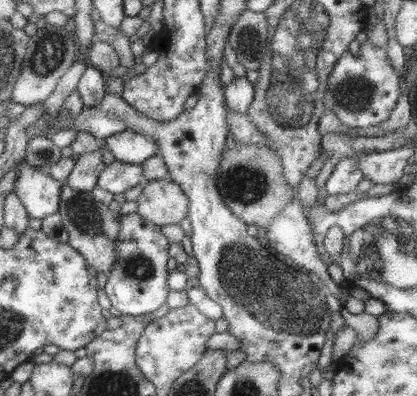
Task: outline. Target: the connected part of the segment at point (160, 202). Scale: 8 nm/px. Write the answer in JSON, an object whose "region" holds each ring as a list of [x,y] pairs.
{"region":[[[169,178],[146,181],[136,202],[136,213],[158,227],[179,224],[187,216],[189,204],[181,187]]]}

